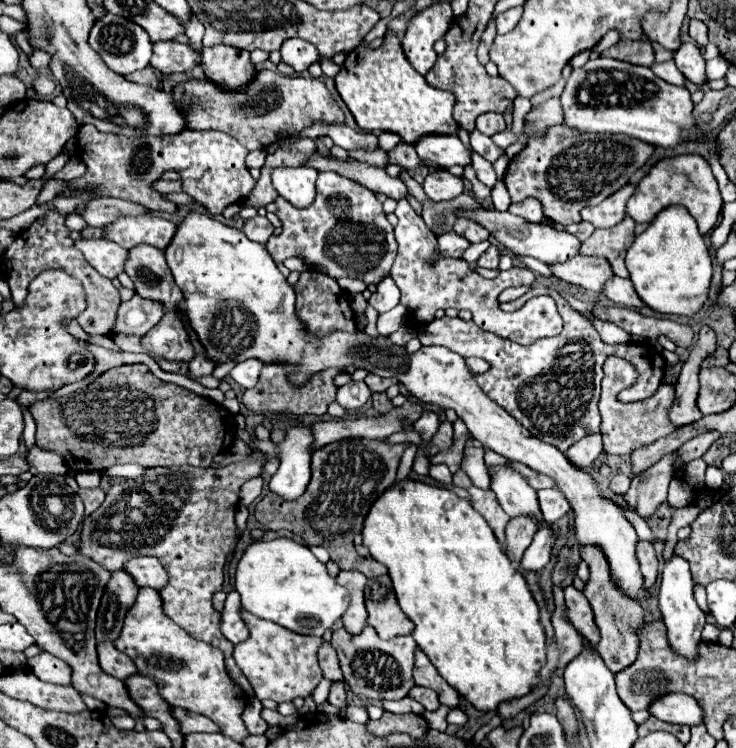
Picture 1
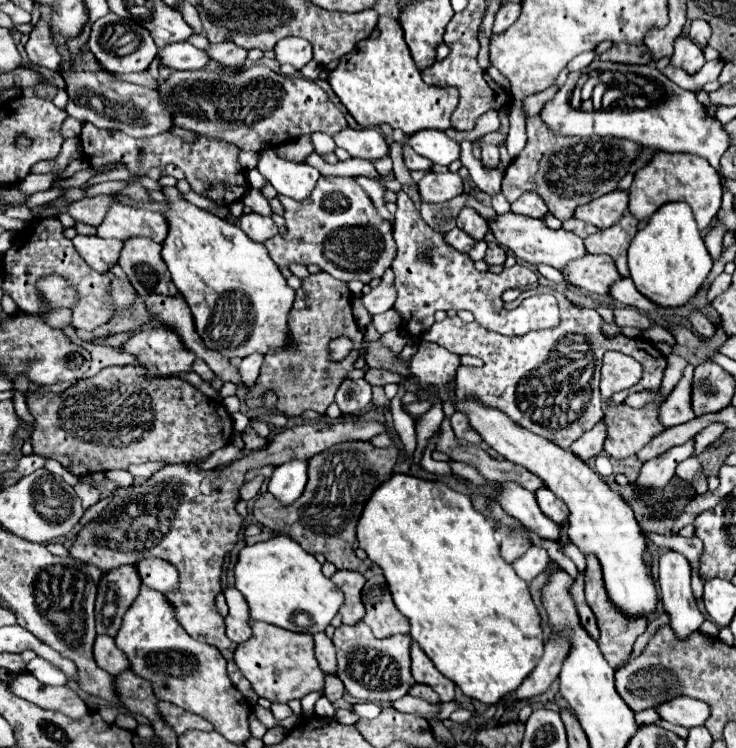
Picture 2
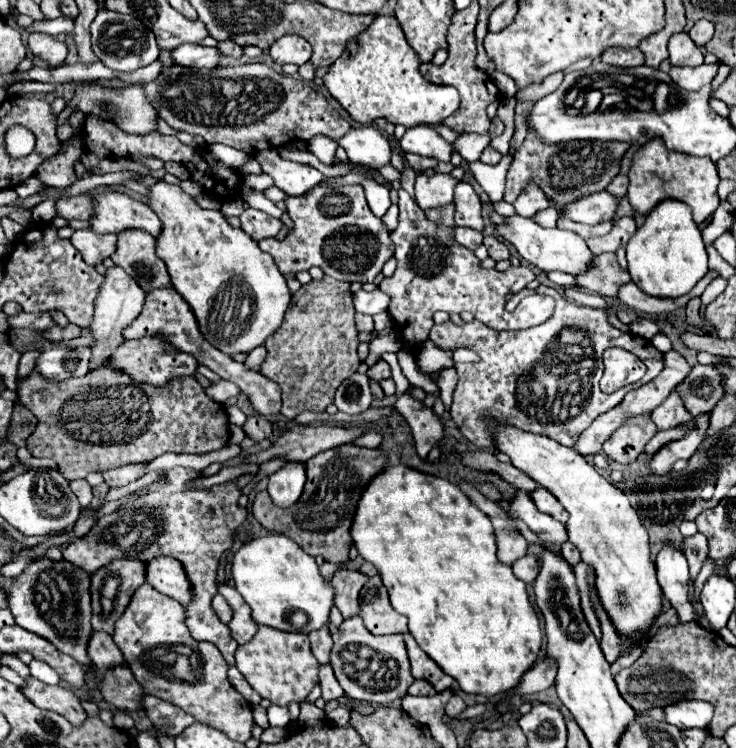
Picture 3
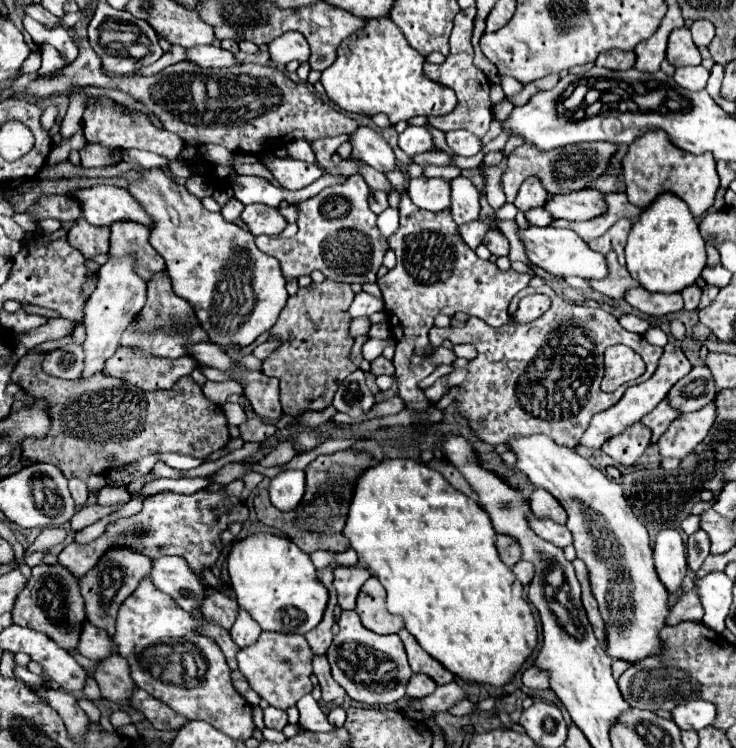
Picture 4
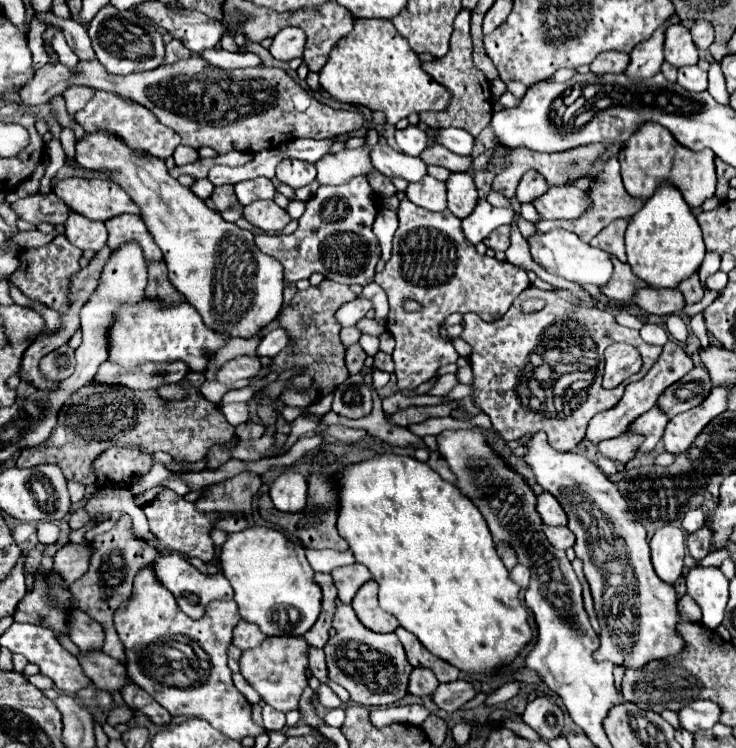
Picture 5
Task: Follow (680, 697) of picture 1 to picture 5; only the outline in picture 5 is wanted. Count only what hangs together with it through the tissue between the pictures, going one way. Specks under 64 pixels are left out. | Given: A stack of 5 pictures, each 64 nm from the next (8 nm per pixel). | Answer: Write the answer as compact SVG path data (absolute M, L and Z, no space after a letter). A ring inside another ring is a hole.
M692 702L678 710L680 726L688 732L712 728L720 718L720 708L714 702Z

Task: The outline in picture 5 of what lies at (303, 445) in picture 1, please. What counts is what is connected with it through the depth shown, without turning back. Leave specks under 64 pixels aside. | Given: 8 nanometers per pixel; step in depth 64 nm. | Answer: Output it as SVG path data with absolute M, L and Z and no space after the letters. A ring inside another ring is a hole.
M284 472L270 486L270 498L280 512L300 512L306 506L308 484L300 472Z

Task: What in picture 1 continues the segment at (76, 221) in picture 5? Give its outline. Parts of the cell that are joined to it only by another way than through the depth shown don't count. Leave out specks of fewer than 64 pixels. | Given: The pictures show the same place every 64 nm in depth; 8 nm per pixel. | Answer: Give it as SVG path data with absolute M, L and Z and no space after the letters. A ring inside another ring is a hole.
M80 240L76 242L76 248L102 276L114 280L124 272L124 260L128 258L128 252L122 246L110 240Z

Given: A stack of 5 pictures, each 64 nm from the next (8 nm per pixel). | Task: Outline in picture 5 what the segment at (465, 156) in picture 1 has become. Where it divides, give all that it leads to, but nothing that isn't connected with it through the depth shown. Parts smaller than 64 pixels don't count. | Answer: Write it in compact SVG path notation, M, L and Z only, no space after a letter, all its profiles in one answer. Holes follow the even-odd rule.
M408 126L404 130L396 130L396 142L408 156L418 156L428 142L428 136L418 126Z

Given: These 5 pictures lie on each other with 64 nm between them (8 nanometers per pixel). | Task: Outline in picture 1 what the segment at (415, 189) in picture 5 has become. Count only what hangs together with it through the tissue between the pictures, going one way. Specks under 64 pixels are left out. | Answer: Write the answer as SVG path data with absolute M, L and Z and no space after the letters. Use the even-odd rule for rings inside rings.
M438 170L438 172L430 172L424 180L424 192L430 200L440 202L440 200L452 200L456 196L460 196L464 190L462 186L462 178L452 176L448 170Z

